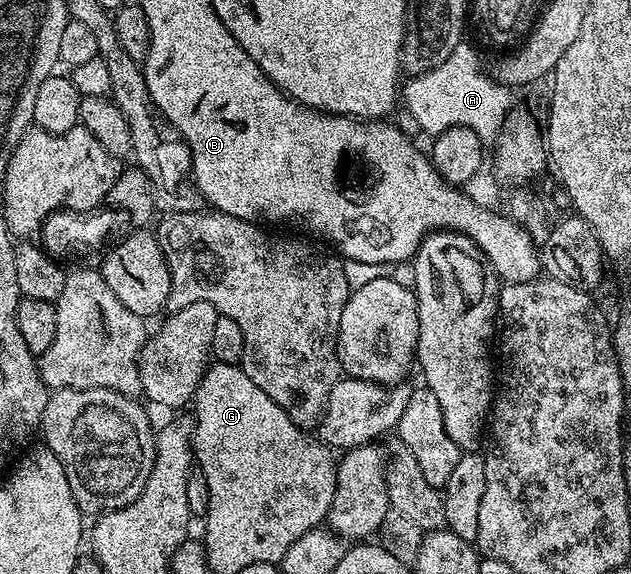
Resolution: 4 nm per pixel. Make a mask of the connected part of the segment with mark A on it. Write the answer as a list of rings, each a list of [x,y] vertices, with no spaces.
[[[463,43],[456,47],[456,51],[452,51],[452,55],[448,55],[448,59],[444,59],[444,63],[411,76],[407,85],[405,82],[404,105],[406,101],[406,109],[410,112],[411,119],[424,132],[430,133],[429,135],[443,133],[452,127],[464,127],[471,129],[483,143],[494,143],[498,140],[498,133],[506,121],[506,116],[509,115],[511,109],[515,108],[516,101],[513,97],[515,94],[508,85],[503,85],[491,74],[490,77],[482,70],[482,61],[478,58],[477,51],[469,43]]]

